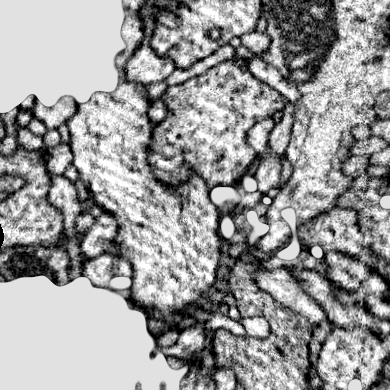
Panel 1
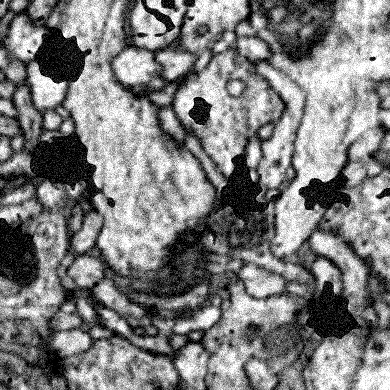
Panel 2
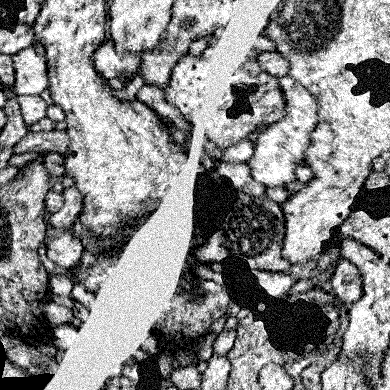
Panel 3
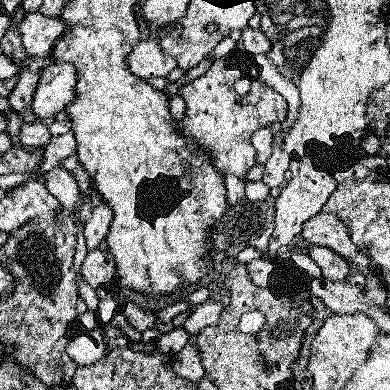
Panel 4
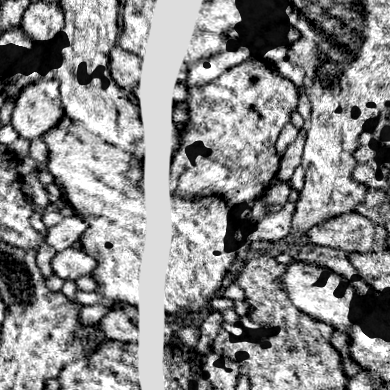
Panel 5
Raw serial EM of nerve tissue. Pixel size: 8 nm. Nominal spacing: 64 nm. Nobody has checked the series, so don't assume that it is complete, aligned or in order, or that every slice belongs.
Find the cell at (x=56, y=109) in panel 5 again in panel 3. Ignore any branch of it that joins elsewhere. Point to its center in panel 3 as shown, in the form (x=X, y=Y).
(x=31, y=65)

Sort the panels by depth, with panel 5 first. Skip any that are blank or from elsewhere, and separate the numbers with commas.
5, 1, 4, 2, 3

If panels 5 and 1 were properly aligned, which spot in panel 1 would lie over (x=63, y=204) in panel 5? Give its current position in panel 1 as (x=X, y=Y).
(x=92, y=204)

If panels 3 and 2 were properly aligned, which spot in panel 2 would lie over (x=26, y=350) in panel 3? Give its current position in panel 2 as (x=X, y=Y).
(x=15, y=360)

